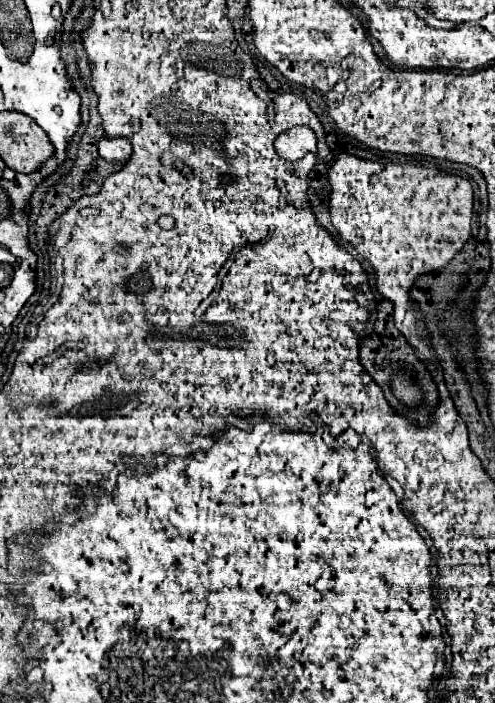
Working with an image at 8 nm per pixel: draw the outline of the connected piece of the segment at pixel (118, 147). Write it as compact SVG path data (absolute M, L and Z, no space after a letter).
M100 139L98 153L106 161L124 161L124 139Z

